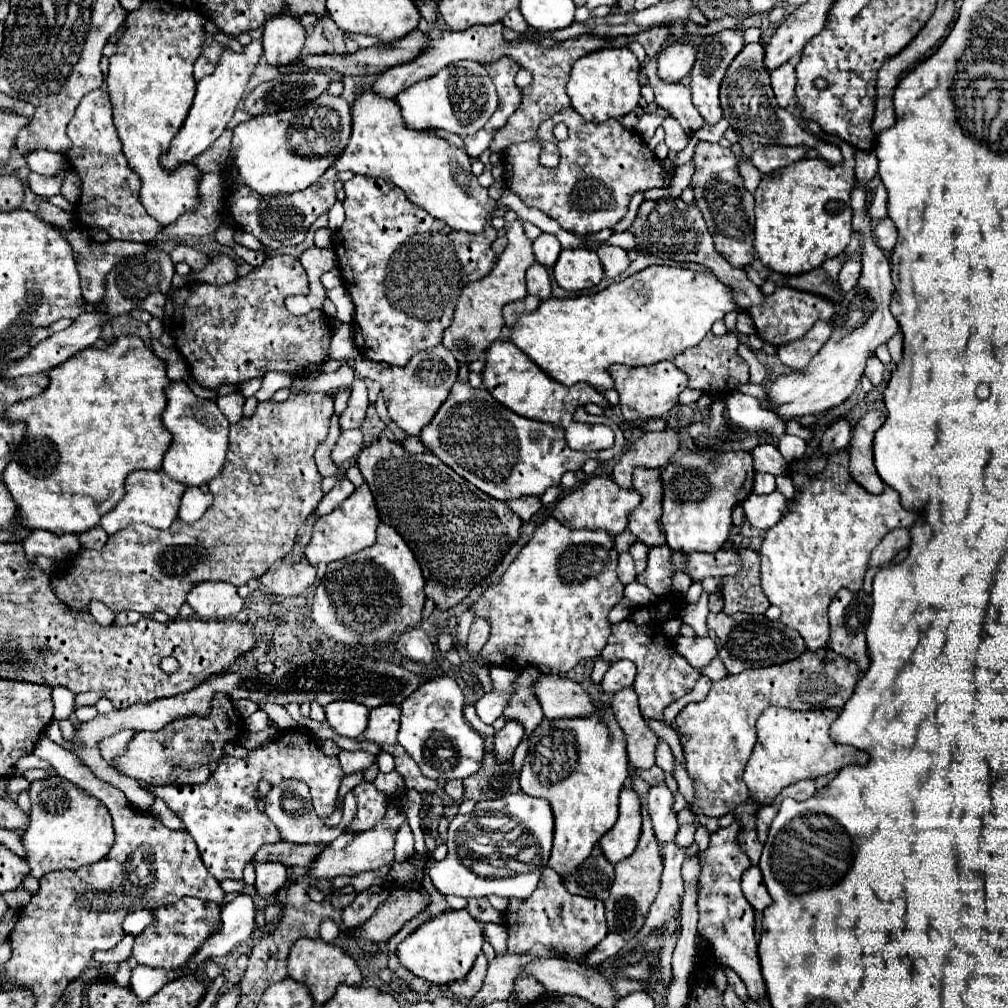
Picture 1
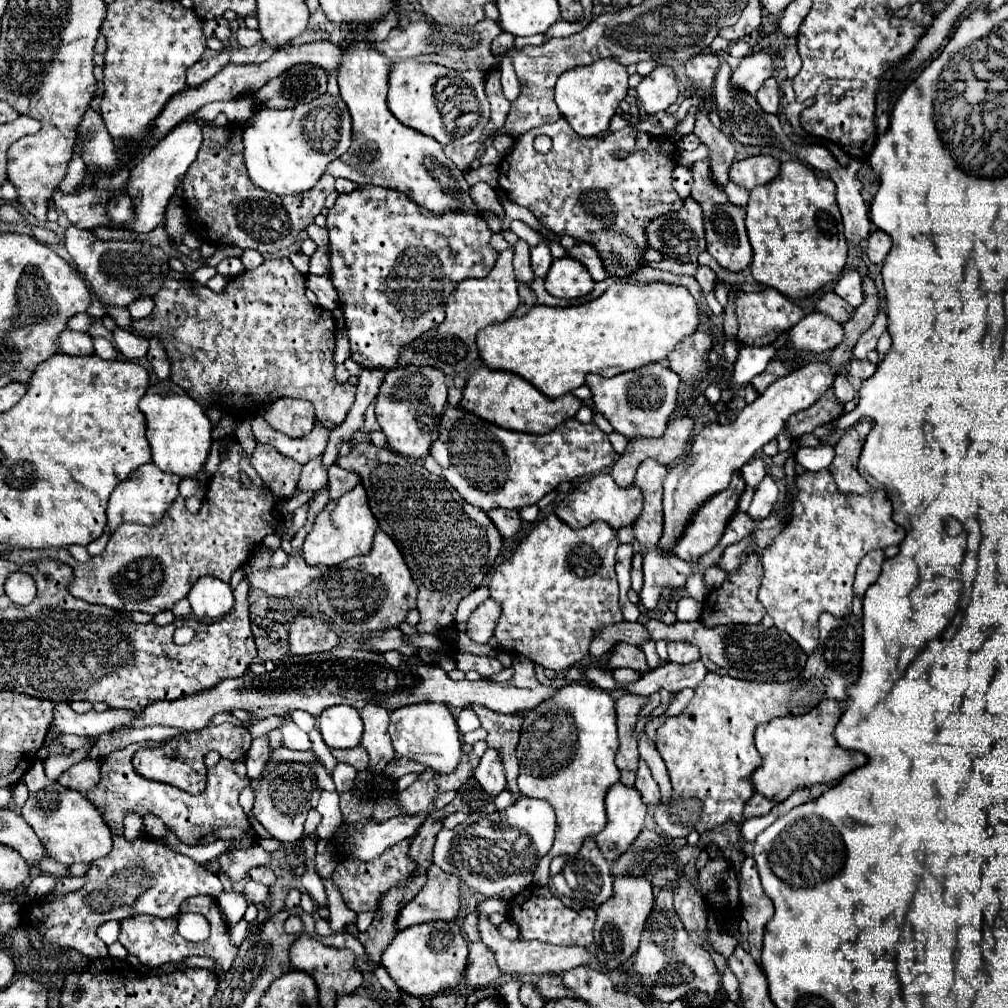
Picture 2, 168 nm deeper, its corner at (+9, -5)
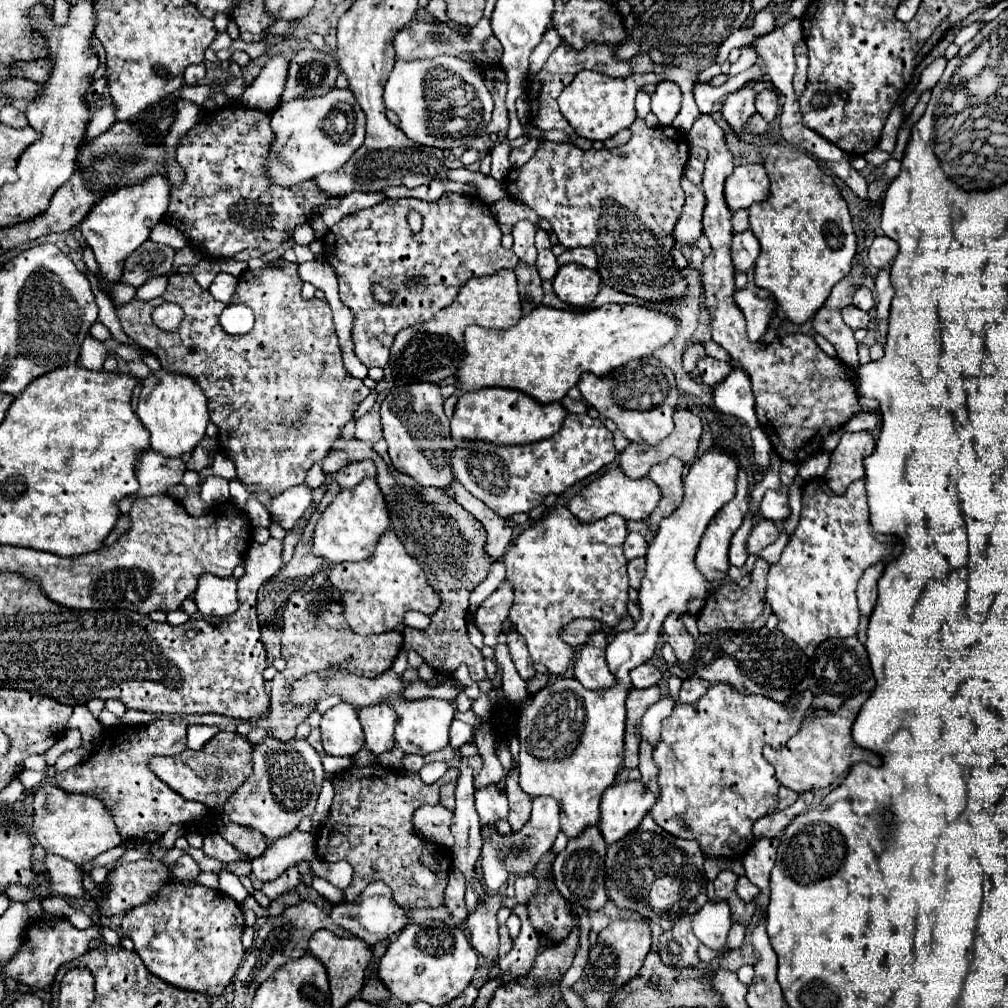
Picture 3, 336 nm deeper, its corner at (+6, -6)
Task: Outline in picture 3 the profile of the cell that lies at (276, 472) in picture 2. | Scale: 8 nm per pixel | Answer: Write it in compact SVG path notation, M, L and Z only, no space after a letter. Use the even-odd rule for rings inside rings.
M281 260L279 266L245 270L239 276L239 284L231 300L233 304L245 304L255 312L255 326L243 336L233 336L223 330L219 316L227 306L217 302L211 292L201 288L189 274L181 272L169 276L169 284L163 296L151 302L133 298L129 304L117 308L121 326L131 340L135 340L147 352L155 354L167 372L189 376L199 384L207 396L209 416L219 426L219 448L235 460L239 480L243 484L259 484L271 496L279 496L287 488L305 480L311 464L327 456L331 444L341 436L343 426L351 420L359 402L363 402L371 392L363 380L349 376L343 368L329 304L317 298L303 300L301 286L303 282L299 280L297 264L287 260ZM163 302L179 304L185 312L181 326L173 332L157 328L151 320L151 312ZM303 408L311 410L313 418L303 418L303 424L297 424L295 418Z

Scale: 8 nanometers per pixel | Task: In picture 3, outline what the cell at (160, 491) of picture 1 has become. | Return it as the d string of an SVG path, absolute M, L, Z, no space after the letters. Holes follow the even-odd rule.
M147 448L147 452L141 454L141 458L135 466L135 472L137 472L137 480L141 484L139 494L135 494L135 498L165 496L169 488L173 488L181 482L183 472L185 472L185 462L165 458L163 454Z

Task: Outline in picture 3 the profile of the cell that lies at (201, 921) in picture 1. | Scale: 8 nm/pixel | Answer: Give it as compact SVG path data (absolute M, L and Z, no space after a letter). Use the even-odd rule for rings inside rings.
M167 884L161 894L147 906L139 906L123 916L123 936L131 938L135 952L147 970L161 980L209 996L221 994L243 960L241 908L219 890L201 884Z

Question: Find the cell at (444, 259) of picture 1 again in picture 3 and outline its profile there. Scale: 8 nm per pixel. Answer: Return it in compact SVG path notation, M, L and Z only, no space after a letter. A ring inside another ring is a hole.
M445 192L435 202L417 200L417 198L399 198L399 200L385 198L383 202L371 208L347 214L333 228L329 228L323 238L323 248L327 252L327 262L337 272L339 296L355 316L353 350L357 358L367 368L373 366L385 368L389 362L389 348L399 330L433 320L439 310L447 308L457 298L457 292L469 278L489 276L503 268L515 268L519 260L513 250L505 250L501 246L501 236L503 234L499 230L499 224L489 212L489 206L485 202L481 202L477 196L453 194L453 192ZM411 210L417 210L423 216L423 230L419 234L413 234L407 224L407 214ZM375 284L387 288L393 294L393 300L387 304L377 302L373 296Z

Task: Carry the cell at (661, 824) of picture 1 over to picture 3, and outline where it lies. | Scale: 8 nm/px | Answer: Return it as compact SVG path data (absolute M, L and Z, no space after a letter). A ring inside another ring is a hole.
M643 740L643 742L641 742L641 748L639 748L639 772L641 772L641 778L645 780L645 784L647 784L649 788L653 788L653 792L657 794L655 778L653 778L653 776L657 774L657 766L655 766L651 754L653 754L653 746Z

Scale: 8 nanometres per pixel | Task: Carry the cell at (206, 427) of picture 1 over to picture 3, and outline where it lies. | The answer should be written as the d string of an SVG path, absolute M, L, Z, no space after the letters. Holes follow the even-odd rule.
M165 370L143 380L137 416L151 434L151 448L167 458L181 458L193 452L193 448L205 438L205 428L209 424L207 398L195 380Z

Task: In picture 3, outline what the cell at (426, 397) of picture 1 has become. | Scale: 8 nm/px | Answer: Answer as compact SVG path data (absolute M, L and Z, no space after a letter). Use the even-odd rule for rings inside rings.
M413 382L389 390L381 404L383 434L389 444L389 456L399 472L413 476L423 486L447 488L453 480L449 452L455 442L449 432L449 418L443 412L443 396L439 384Z

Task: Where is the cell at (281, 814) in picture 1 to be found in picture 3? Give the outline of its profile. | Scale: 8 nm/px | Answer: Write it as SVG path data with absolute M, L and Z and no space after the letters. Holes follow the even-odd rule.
M267 736L265 742L255 746L253 750L253 774L241 788L231 794L223 810L231 822L251 826L269 840L283 838L297 830L301 818L313 814L323 774L325 772L321 768L321 758L307 740L281 742L273 736Z

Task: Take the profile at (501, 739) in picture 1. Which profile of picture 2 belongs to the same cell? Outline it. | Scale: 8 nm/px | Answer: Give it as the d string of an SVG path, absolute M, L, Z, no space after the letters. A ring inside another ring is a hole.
M488 749L484 753L484 757L480 759L480 765L474 771L474 779L492 797L496 797L500 791L504 791L506 775L504 775L504 767L502 767L500 757L496 755L496 751Z

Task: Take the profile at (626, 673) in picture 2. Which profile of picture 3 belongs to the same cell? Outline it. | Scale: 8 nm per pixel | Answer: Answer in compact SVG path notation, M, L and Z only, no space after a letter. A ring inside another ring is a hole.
M651 662L641 664L637 668L631 670L631 682L635 688L647 688L647 686L655 686L661 680L661 672L657 666L653 666Z

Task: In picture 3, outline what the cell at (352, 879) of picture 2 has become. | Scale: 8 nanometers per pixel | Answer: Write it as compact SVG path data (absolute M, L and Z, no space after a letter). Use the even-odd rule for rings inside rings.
M381 764L353 766L333 776L335 798L317 836L317 856L327 862L345 860L353 866L353 882L343 890L347 902L357 900L367 884L383 880L391 888L393 900L403 908L437 908L443 904L451 852L421 840L413 830L411 816L423 804L439 804L441 786L455 780L457 770L449 768L435 784L427 786L419 774L403 774Z

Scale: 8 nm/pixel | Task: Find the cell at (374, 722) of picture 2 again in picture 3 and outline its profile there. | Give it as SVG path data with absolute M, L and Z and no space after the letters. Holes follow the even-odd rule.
M377 704L359 710L359 720L365 732L365 746L375 754L389 752L395 746L393 726L395 726L395 710L389 704Z

